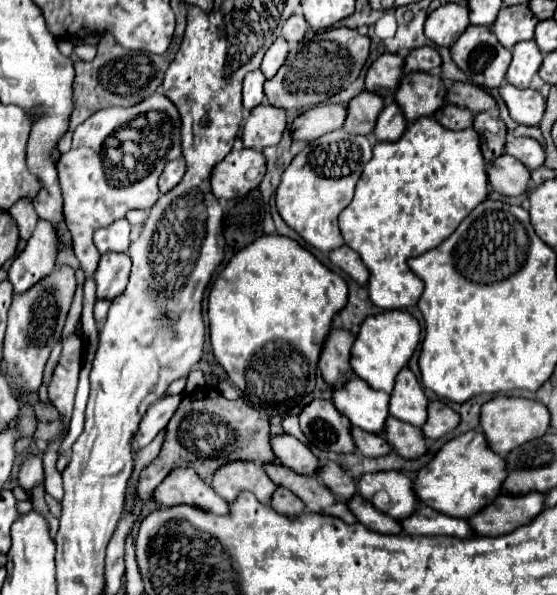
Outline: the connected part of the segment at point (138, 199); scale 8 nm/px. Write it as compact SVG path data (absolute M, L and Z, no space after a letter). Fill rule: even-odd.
M161 90L152 94L148 100L140 102L132 108L104 108L96 114L92 114L84 124L76 126L74 130L74 142L70 152L62 154L58 160L58 176L60 176L60 186L64 192L64 218L66 218L66 226L72 234L74 240L74 254L80 260L80 268L84 272L84 278L88 280L100 262L100 252L96 250L96 246L92 244L92 236L96 230L110 226L112 222L120 220L126 216L126 212L134 210L134 208L150 208L156 198L158 198L158 176L164 168L166 160L174 160L181 157L181 136L180 136L180 115L177 108L164 98ZM150 111L165 112L171 119L173 129L171 130L170 139L172 146L169 150L164 150L167 154L156 156L156 168L152 168L152 172L148 172L148 176L140 178L136 184L128 184L128 186L110 186L106 180L106 172L104 172L104 140L116 132L116 128L122 128L128 120L132 120L142 114Z

